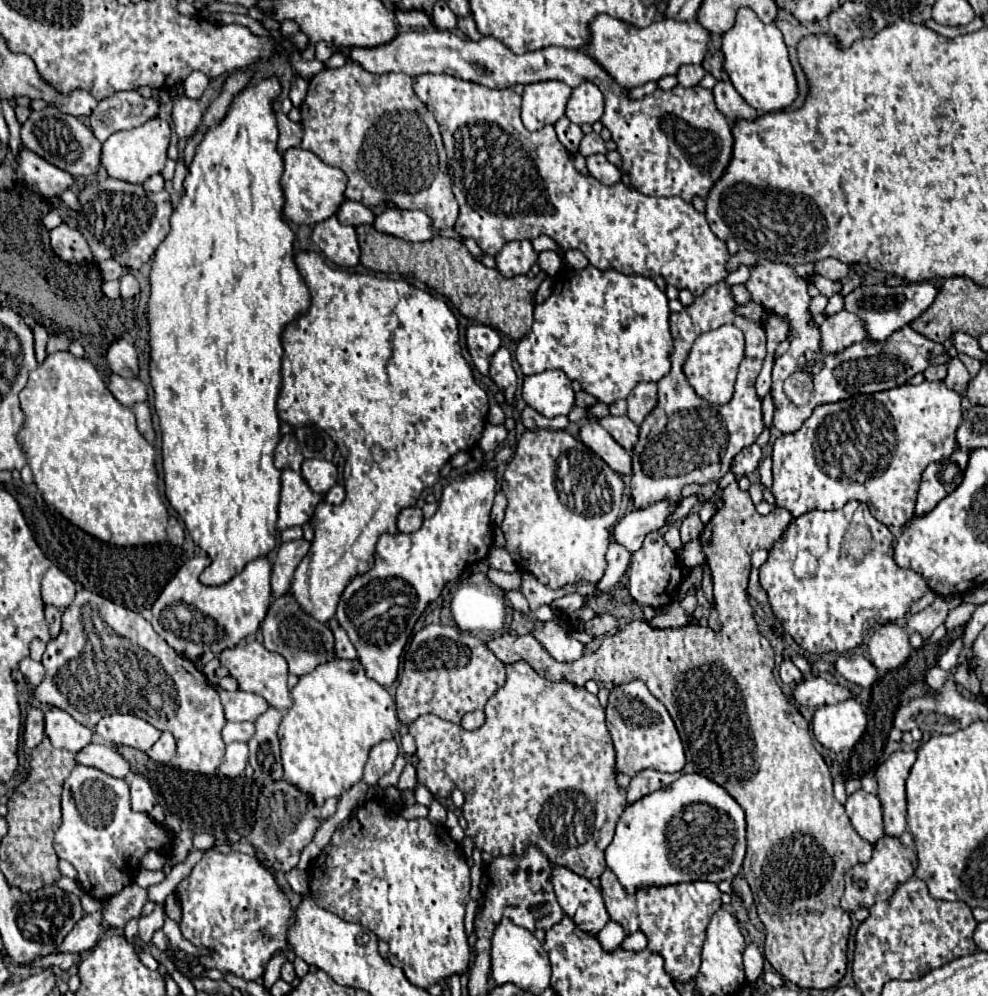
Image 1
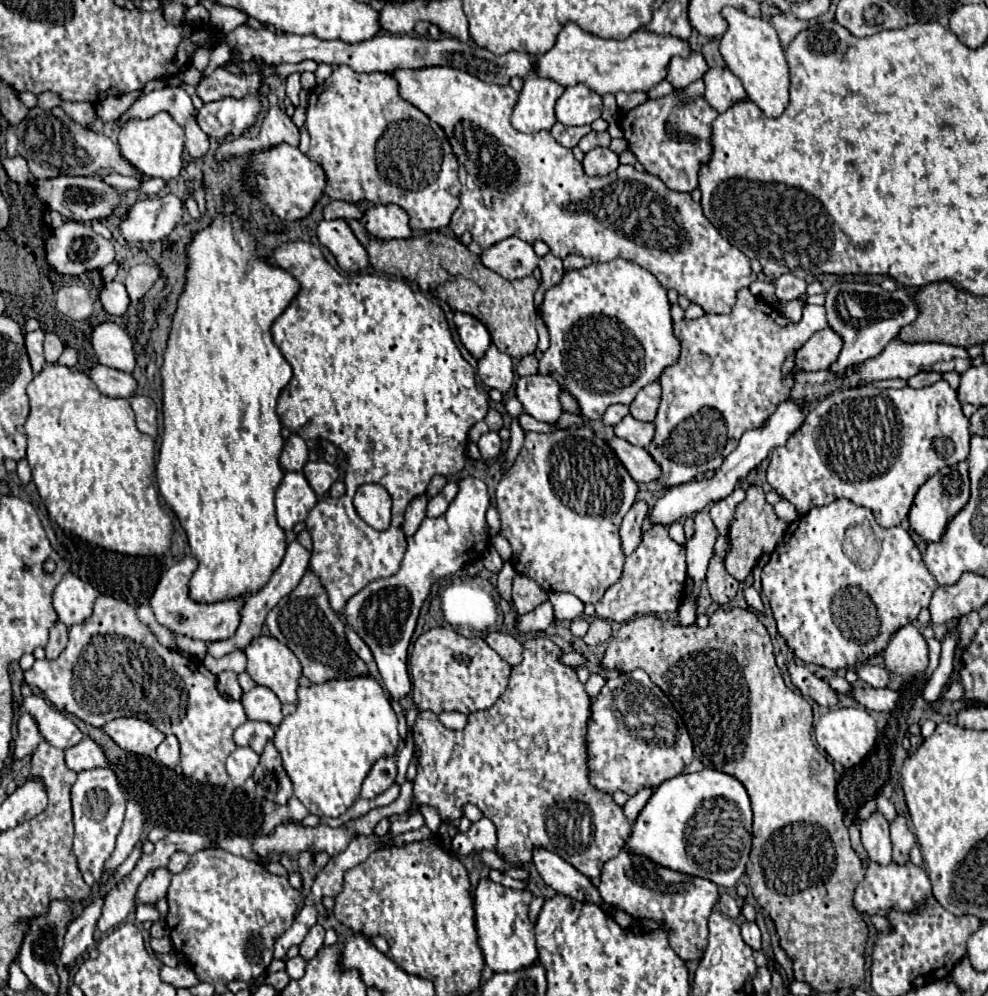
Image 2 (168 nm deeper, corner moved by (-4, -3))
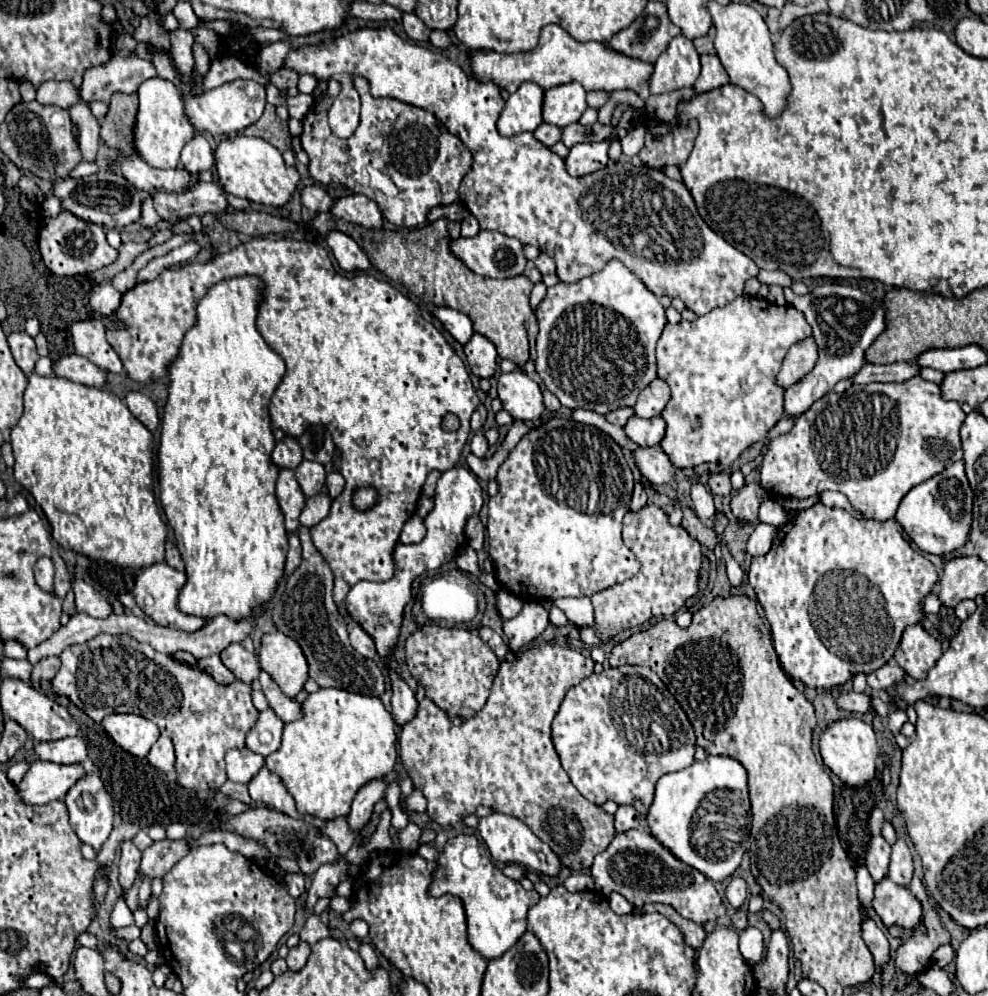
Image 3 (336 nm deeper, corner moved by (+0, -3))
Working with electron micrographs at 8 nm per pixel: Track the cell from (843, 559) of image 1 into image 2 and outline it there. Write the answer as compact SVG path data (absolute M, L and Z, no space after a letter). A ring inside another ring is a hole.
M848 499L810 509L804 517L790 523L784 539L762 569L762 591L770 599L770 609L780 637L798 659L838 671L862 665L868 657L882 653L892 635L912 623L922 607L928 607L938 581L924 565L922 553L902 527L884 529L876 523L870 509L858 507ZM866 595L876 609L866 609Z

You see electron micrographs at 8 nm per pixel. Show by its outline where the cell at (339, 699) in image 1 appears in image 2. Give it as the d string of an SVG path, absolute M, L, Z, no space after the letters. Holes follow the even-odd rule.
M374 677L356 679L334 679L322 685L310 685L298 689L298 709L288 715L276 729L274 747L282 757L282 765L294 783L294 797L302 801L308 813L328 819L344 815L356 797L360 795L362 781L366 779L372 765L388 755L394 755L400 743L398 719L384 695L384 689Z

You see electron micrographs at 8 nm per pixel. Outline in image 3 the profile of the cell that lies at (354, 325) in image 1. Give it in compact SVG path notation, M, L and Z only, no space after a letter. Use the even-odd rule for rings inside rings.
M250 239L210 263L188 263L180 269L166 269L154 281L140 283L124 293L114 319L124 321L126 329L108 329L106 337L120 355L128 375L140 383L168 379L168 365L176 359L184 333L196 321L196 303L218 281L240 275L258 275L266 283L256 325L264 341L286 361L284 381L270 401L272 427L282 429L290 437L300 437L308 427L324 425L342 453L340 473L346 479L346 487L332 501L328 517L310 529L316 549L334 573L334 601L340 605L358 581L388 581L394 575L394 547L402 525L418 507L426 475L432 469L448 471L456 467L470 433L470 415L478 409L480 399L464 361L448 345L444 335L422 317L414 301L372 275L340 275L332 267L324 247L296 239ZM446 413L458 415L458 431L450 433L442 429ZM358 487L376 487L380 491L380 503L366 513L356 511L350 501Z

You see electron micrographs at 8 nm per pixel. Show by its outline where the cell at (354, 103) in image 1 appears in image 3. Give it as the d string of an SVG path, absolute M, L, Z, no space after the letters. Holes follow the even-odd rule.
M354 75L354 89L362 99L362 113L358 129L348 137L340 139L332 133L328 125L328 109L338 97L342 85L336 79L326 81L326 91L314 99L314 107L304 117L302 149L306 151L310 163L308 171L312 179L320 185L338 183L360 193L378 203L382 215L398 227L418 227L428 221L428 213L438 205L452 205L458 201L458 187L462 177L470 169L470 153L460 139L450 135L432 113L412 107L408 103L390 99L390 97L372 97L366 77ZM368 165L384 173L394 189L394 195L384 193L378 185L368 183Z

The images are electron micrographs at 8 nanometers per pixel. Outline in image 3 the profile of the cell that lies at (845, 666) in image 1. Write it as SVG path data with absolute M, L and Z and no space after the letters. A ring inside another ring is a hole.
M886 663L884 667L880 667L880 669L876 669L876 671L872 671L868 675L868 685L872 689L876 689L876 691L880 691L880 689L888 691L888 689L892 689L904 677L906 677L906 673L898 665Z

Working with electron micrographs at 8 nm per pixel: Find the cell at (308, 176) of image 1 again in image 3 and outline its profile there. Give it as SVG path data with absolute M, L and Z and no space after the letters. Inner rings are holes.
M258 137L226 139L216 147L214 155L216 155L216 173L220 177L222 187L228 193L244 197L252 203L284 207L292 199L292 193L300 183L300 173L296 171L296 167L286 165L282 153L274 145Z

